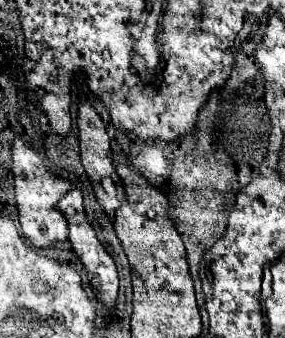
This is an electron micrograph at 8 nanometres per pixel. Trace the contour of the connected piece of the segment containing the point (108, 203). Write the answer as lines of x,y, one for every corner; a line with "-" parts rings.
80,103
78,105
78,139
80,139
80,157
82,157
82,165
92,181
92,187
94,187
94,193
96,193
96,199
100,203
100,207
108,213
108,217
112,219
114,217
114,211
120,207
120,203
124,201
124,191
122,191
122,185
120,185
120,179
116,177
116,171
112,167
112,161
110,161
110,139
108,139
108,133
106,133
106,125
104,121
100,119
100,115
96,113
96,109
92,109
92,105
88,103

